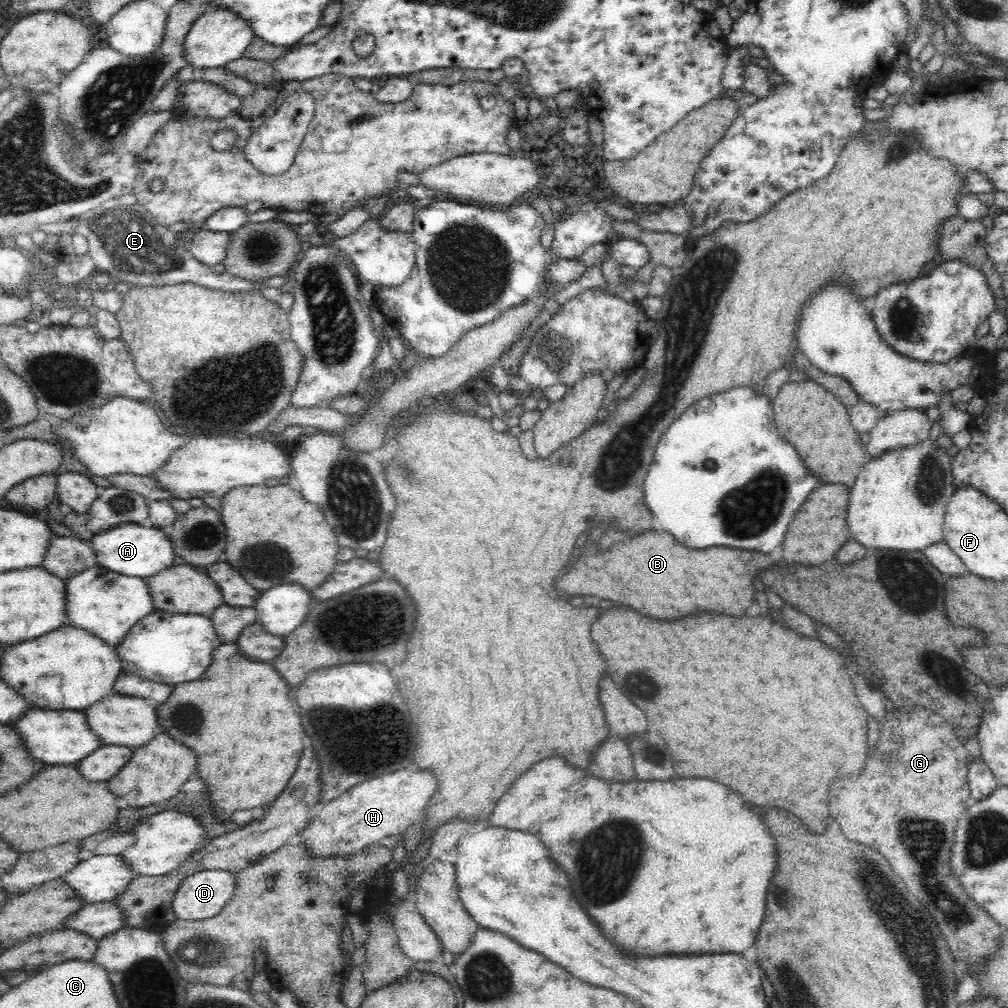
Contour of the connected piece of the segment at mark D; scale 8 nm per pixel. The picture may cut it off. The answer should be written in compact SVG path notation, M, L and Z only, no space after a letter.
M227 870L192 873L176 889L171 909L182 920L212 918L233 897L234 887L235 875Z

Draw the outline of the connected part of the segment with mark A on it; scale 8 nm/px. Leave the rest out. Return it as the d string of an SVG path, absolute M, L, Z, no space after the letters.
M135 523L120 524L108 532L94 535L88 542L96 553L97 564L106 570L117 572L124 576L132 576L146 580L157 572L176 564L172 543L167 536L167 530L147 527Z

